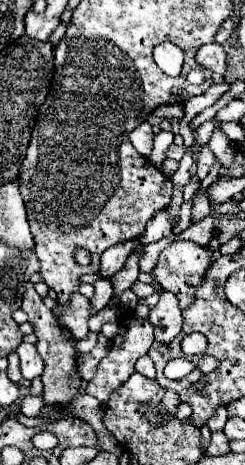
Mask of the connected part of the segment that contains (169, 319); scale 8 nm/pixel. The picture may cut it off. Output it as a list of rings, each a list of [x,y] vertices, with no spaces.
[[[161,292],[157,306],[149,312],[149,322],[155,328],[155,340],[161,344],[171,344],[173,338],[181,332],[181,310],[177,298],[169,292]]]

